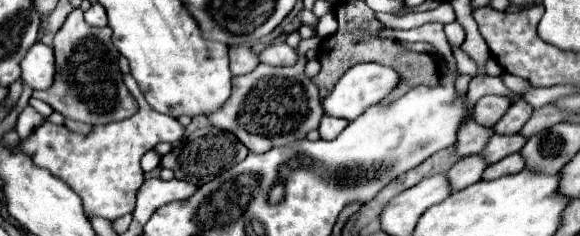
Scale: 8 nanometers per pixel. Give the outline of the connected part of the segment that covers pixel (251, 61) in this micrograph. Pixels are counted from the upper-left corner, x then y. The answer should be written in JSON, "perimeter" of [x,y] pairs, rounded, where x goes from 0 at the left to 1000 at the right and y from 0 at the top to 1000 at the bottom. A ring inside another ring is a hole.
{"perimeter":[[[400,195],[397,203],[397,297],[403,322],[417,322],[434,305],[445,280],[445,229],[428,195]]]}

